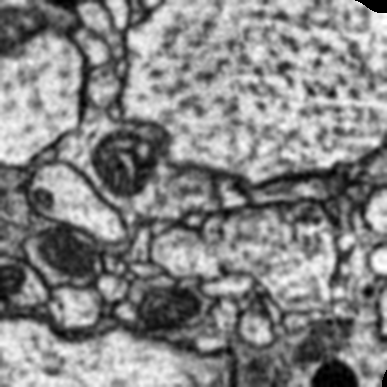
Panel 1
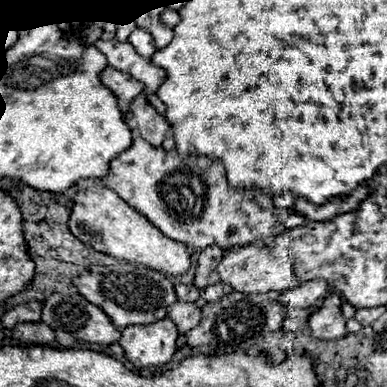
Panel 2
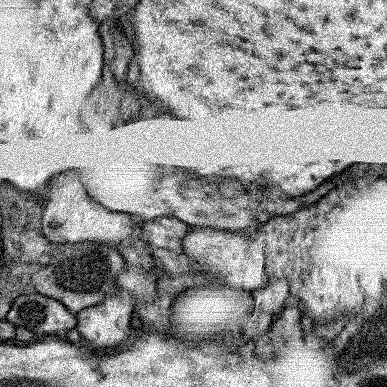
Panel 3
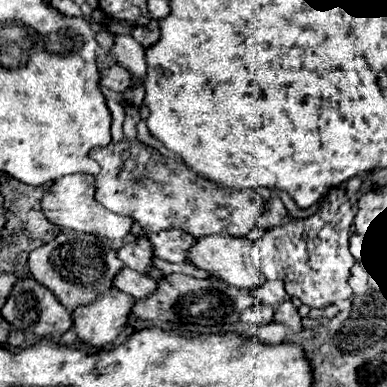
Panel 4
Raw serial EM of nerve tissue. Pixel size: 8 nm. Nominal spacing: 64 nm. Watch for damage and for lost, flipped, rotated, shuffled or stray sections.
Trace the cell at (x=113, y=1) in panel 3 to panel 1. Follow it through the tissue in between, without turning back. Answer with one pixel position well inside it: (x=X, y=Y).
(x=96, y=52)

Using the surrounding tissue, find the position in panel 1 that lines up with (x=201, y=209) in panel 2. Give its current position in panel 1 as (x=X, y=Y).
(x=138, y=177)

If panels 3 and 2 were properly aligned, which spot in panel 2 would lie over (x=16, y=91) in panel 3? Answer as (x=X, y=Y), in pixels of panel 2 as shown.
(x=31, y=137)

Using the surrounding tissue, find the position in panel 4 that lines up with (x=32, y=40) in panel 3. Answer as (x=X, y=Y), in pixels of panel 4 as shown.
(x=38, y=108)

